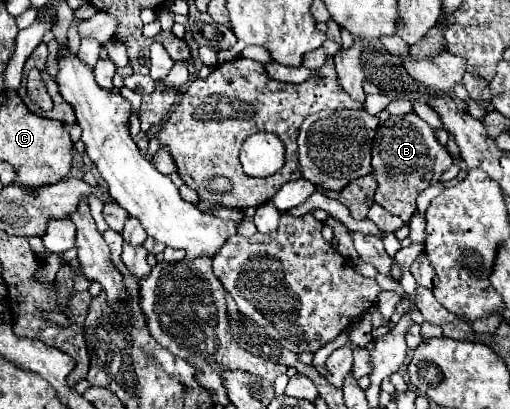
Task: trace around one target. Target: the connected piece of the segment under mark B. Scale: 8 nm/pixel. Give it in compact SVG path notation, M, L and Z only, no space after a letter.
M410 112L404 116L390 116L378 126L372 142L372 174L378 182L374 202L408 222L416 212L416 196L430 186L430 182L424 180L424 174L432 172L432 178L440 178L450 164L452 158L448 150L438 142L430 124L426 124L418 114Z

